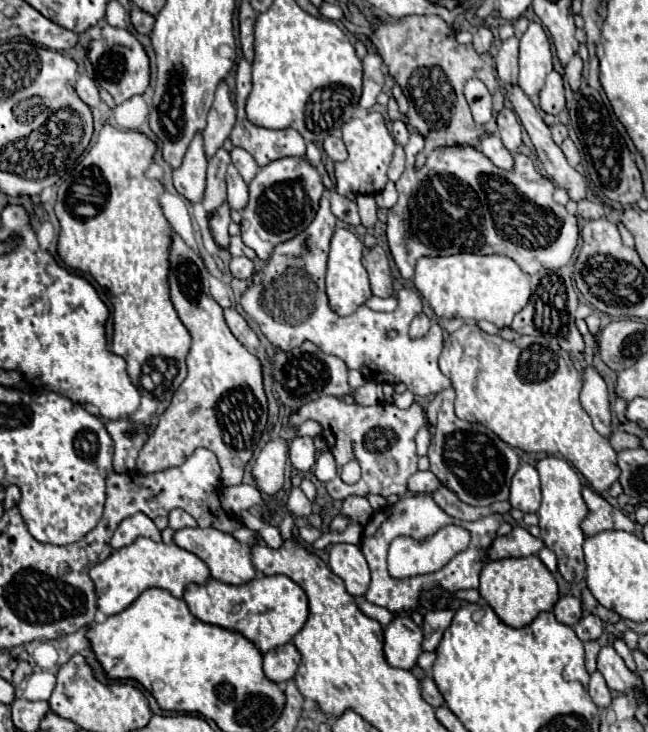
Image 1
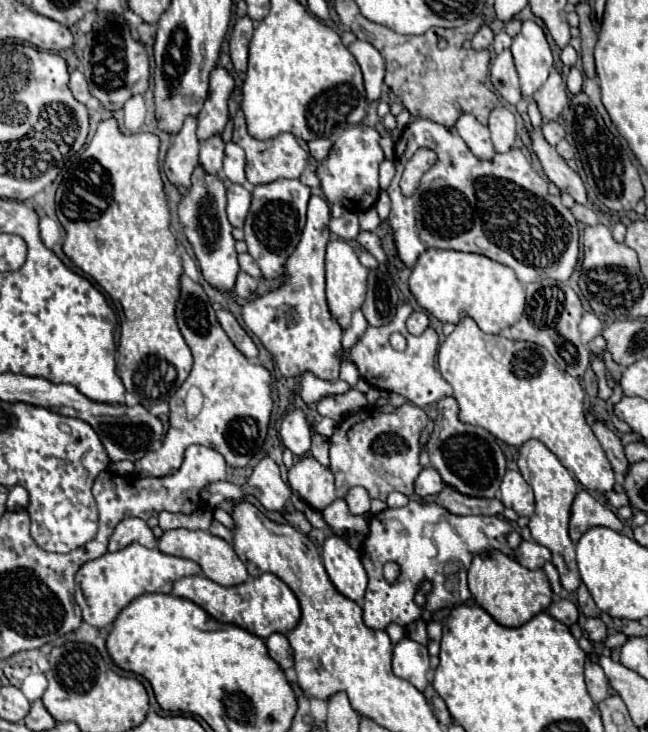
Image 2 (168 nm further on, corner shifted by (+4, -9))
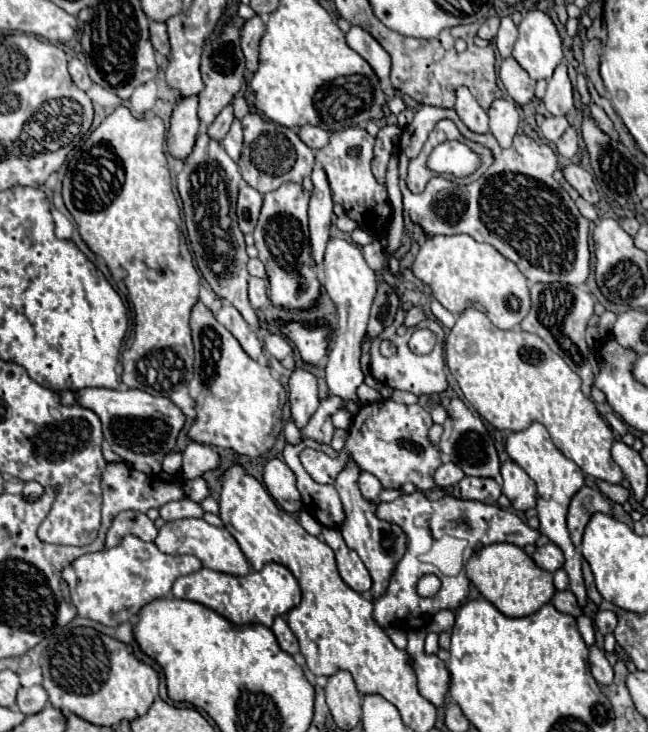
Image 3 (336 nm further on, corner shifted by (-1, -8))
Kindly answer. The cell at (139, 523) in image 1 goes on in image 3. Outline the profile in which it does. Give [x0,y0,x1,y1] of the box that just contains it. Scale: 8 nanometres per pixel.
[106,511,158,547]

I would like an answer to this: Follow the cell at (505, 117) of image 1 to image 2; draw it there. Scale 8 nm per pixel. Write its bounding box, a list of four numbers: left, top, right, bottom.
[489,108,515,152]

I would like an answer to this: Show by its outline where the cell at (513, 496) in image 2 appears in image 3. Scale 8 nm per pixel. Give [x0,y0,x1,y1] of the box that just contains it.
[500,461,536,511]

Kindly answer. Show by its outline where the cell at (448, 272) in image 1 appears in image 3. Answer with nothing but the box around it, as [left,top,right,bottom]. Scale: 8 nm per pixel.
[412,235,530,329]

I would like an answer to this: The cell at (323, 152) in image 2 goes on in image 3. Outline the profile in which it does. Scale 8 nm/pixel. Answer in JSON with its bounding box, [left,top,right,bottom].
[298,125,328,149]

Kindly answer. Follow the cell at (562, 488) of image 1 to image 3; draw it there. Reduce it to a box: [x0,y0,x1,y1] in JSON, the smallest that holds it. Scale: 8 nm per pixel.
[506,421,588,607]

